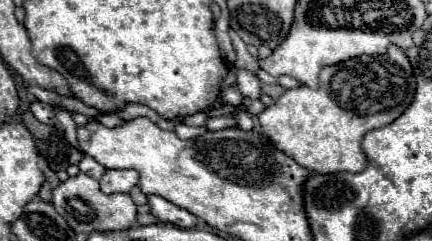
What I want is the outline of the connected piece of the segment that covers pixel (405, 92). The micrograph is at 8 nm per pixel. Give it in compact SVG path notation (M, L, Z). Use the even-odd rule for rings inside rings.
M390 47L386 55L376 57L362 55L338 65L324 67L320 73L318 89L310 89L306 85L288 89L282 97L276 99L274 105L266 107L258 115L258 121L270 143L276 149L282 149L288 157L292 157L298 165L302 165L310 173L340 173L340 171L360 173L366 167L366 157L360 147L364 133L386 127L396 117L400 117L404 109L412 103L414 91L416 81L406 53L400 51L398 47Z

